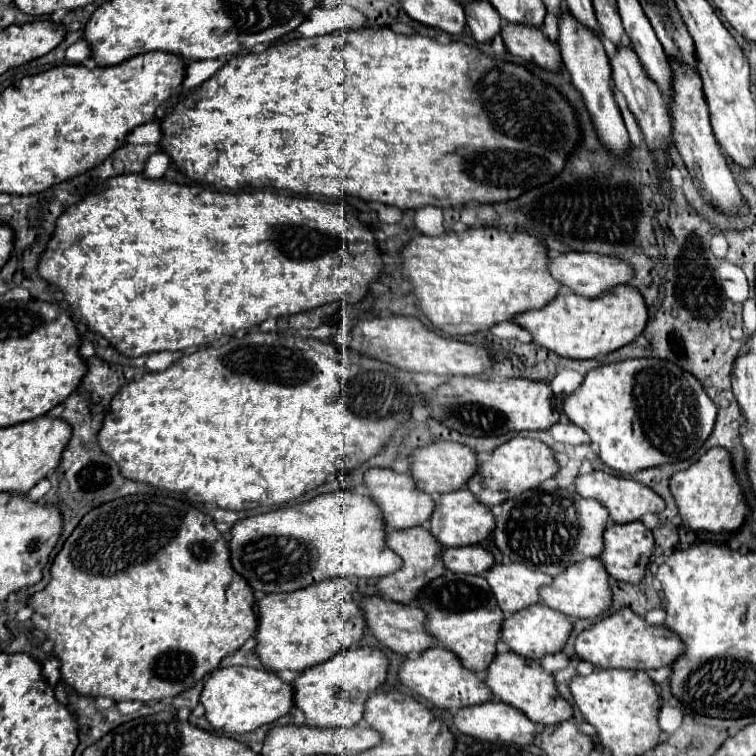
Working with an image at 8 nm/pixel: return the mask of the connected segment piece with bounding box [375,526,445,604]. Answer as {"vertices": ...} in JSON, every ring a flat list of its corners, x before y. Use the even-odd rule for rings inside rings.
{"vertices":[[413,526,413,528,407,528,407,530,393,530,393,532,387,532,385,536,387,540,387,546,397,552,403,560,401,568,385,578,381,578,375,588,381,596,393,600,393,602,399,602,399,604,409,604,415,600,417,592,433,578,441,576,445,566,443,566,443,560,441,560,441,546,433,540,431,532,423,526]]}

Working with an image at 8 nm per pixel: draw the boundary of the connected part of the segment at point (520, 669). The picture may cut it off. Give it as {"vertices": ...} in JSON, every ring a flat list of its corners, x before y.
{"vertices":[[497,652,487,668,485,684,493,692,495,700,501,700,517,710,521,710,531,722,537,724,557,724,571,718,571,706,565,698,561,698,555,690,553,676,545,672,537,660,523,658,513,652]]}

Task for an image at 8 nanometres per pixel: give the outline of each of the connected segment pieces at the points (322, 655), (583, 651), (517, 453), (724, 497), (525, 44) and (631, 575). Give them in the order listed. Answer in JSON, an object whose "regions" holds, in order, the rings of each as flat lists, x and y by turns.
{"regions":[[[331,578,295,592,265,594,259,598,255,602,255,652,263,666,271,672,301,672,329,660,337,652,357,646,365,630,365,618,359,610,359,604,353,602,353,592,355,584,347,578]],[[621,608,607,618,599,620,591,628,579,632,575,638,575,654,591,662,595,668,625,668,625,670,649,670,669,666,679,658,683,650,681,640,663,626,651,626,629,608]],[[515,436,509,442,501,444,497,450,491,452,489,460,479,462,477,472,467,480,465,488,471,490,471,494,485,506,495,506,495,504,503,504,505,500,531,490,535,486,539,486,541,482,545,482,547,478,553,478,555,472,559,470,557,462,553,460,553,450,533,438,521,438]],[[709,448,687,470,673,474,669,480,669,490,675,498,683,526,691,532,737,532,745,520,745,494,733,476,731,456,725,448]],[[503,24,501,38,509,54,523,58,529,64,535,64,547,72,561,74,561,54,555,44,551,44,541,30,519,26,519,24]],[[641,522,607,524,603,544,599,560,611,578,629,584,641,582,655,544,651,530]]]}

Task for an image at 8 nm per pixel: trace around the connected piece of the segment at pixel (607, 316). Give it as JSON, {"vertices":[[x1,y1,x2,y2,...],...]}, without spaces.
{"vertices":[[621,284,597,298,585,298,571,292,565,292,563,296,561,292,545,304,545,308,521,312,513,322,531,332,533,344,549,352,563,358,595,358,597,354,609,354,639,336,647,322,647,308,643,296,635,288]]}

